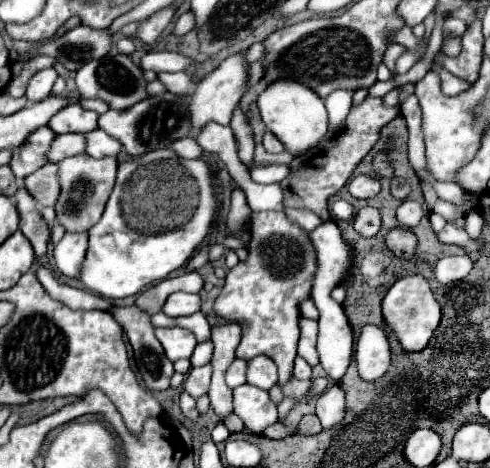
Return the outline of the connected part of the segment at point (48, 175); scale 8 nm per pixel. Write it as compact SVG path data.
M45 164L23 180L27 192L35 198L39 206L53 206L57 200L57 192L61 190L57 184L57 164Z

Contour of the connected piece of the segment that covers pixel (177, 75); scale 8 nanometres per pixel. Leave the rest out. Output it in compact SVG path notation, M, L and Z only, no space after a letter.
M161 72L157 74L157 80L173 94L183 94L187 96L189 94L189 84L191 84L191 78L187 72Z

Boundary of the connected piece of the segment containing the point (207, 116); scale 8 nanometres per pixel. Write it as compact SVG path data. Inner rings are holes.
M237 52L229 58L225 58L217 70L213 70L209 76L205 76L199 82L197 92L191 96L191 104L189 104L189 112L191 112L191 132L199 132L207 122L219 122L219 124L229 124L235 106L239 104L241 96L247 90L247 78L249 78L249 70L247 70L247 60L245 60L245 52Z

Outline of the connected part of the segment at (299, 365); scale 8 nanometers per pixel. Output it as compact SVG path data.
M297 356L297 358L295 358L293 376L295 376L295 378L299 378L299 380L309 380L309 378L311 378L311 366L309 366L301 356Z

